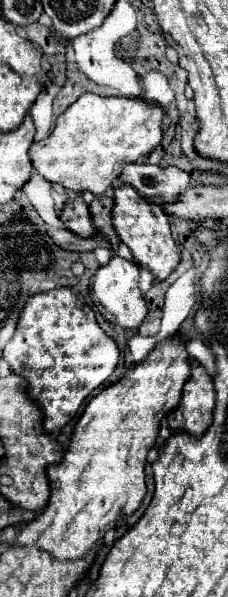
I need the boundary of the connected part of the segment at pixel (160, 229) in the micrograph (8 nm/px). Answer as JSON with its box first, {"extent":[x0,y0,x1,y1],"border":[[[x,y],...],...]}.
{"extent":[112,183,180,281],"border":[[[122,183],[120,187],[114,189],[114,199],[116,199],[116,203],[112,209],[112,219],[114,219],[114,229],[120,237],[120,241],[130,247],[134,259],[142,267],[150,269],[158,281],[166,279],[172,273],[172,269],[180,263],[180,253],[172,239],[168,215],[162,211],[160,205],[150,203],[132,185],[126,185],[126,183]]]}

